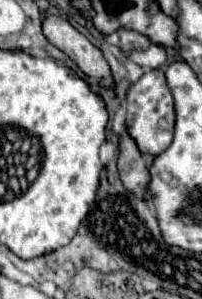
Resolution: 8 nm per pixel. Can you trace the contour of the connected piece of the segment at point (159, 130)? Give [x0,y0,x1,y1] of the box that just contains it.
[126,69,174,155]

